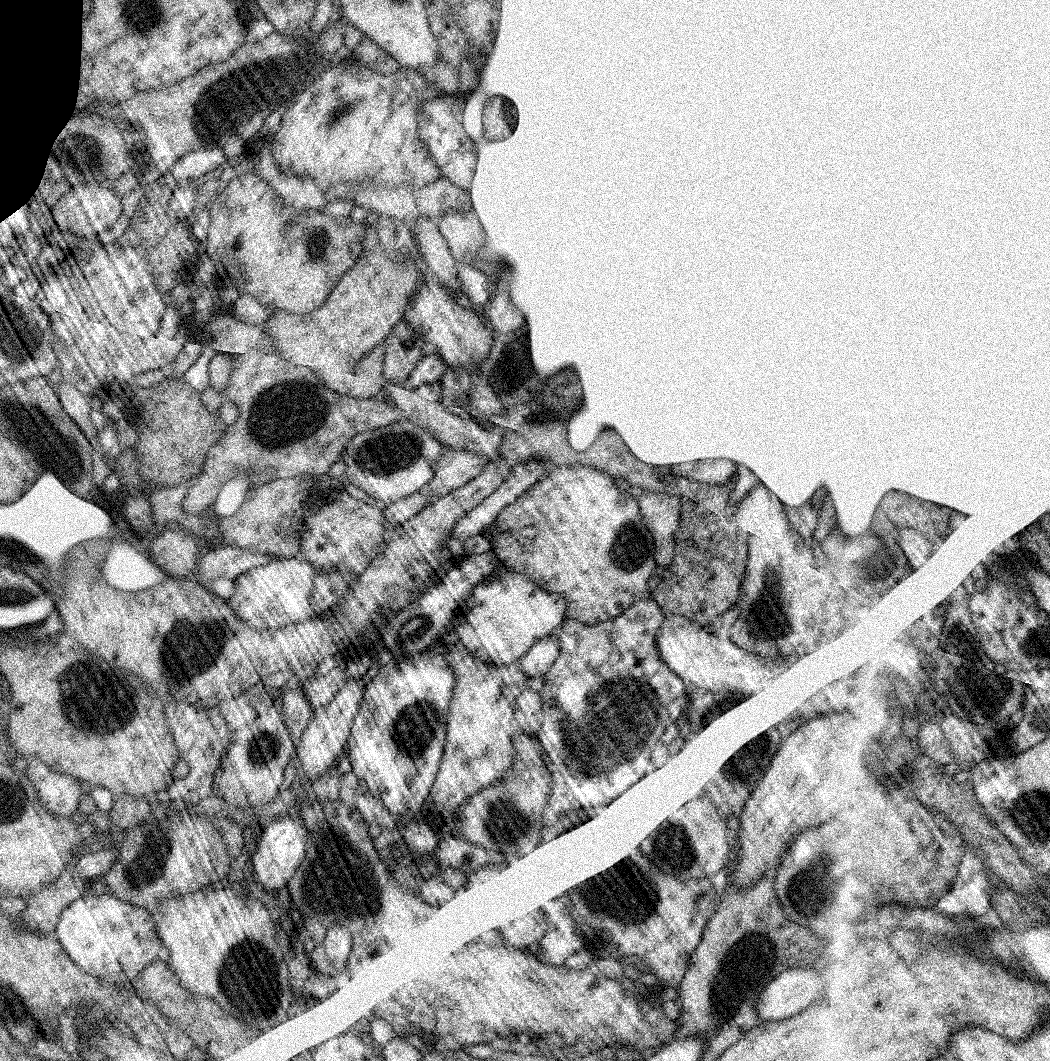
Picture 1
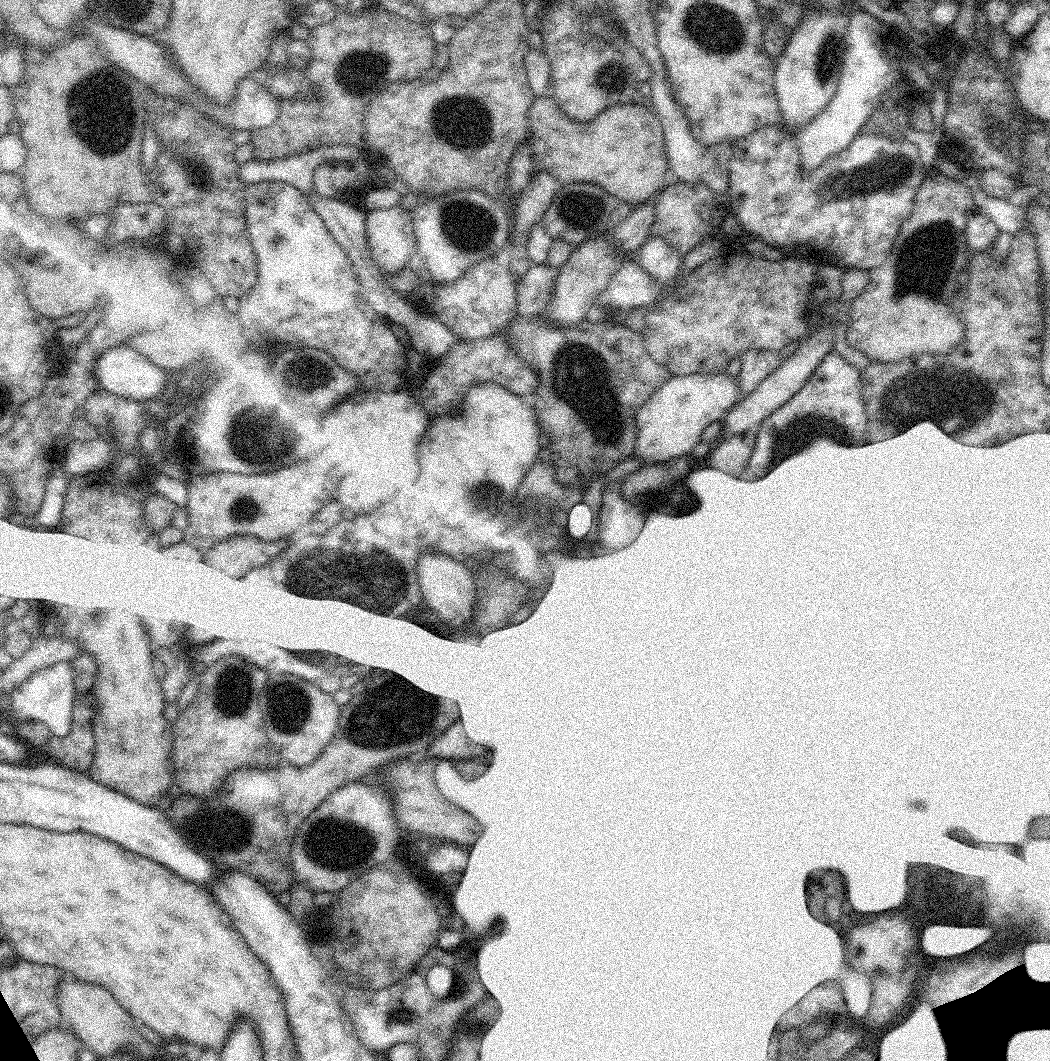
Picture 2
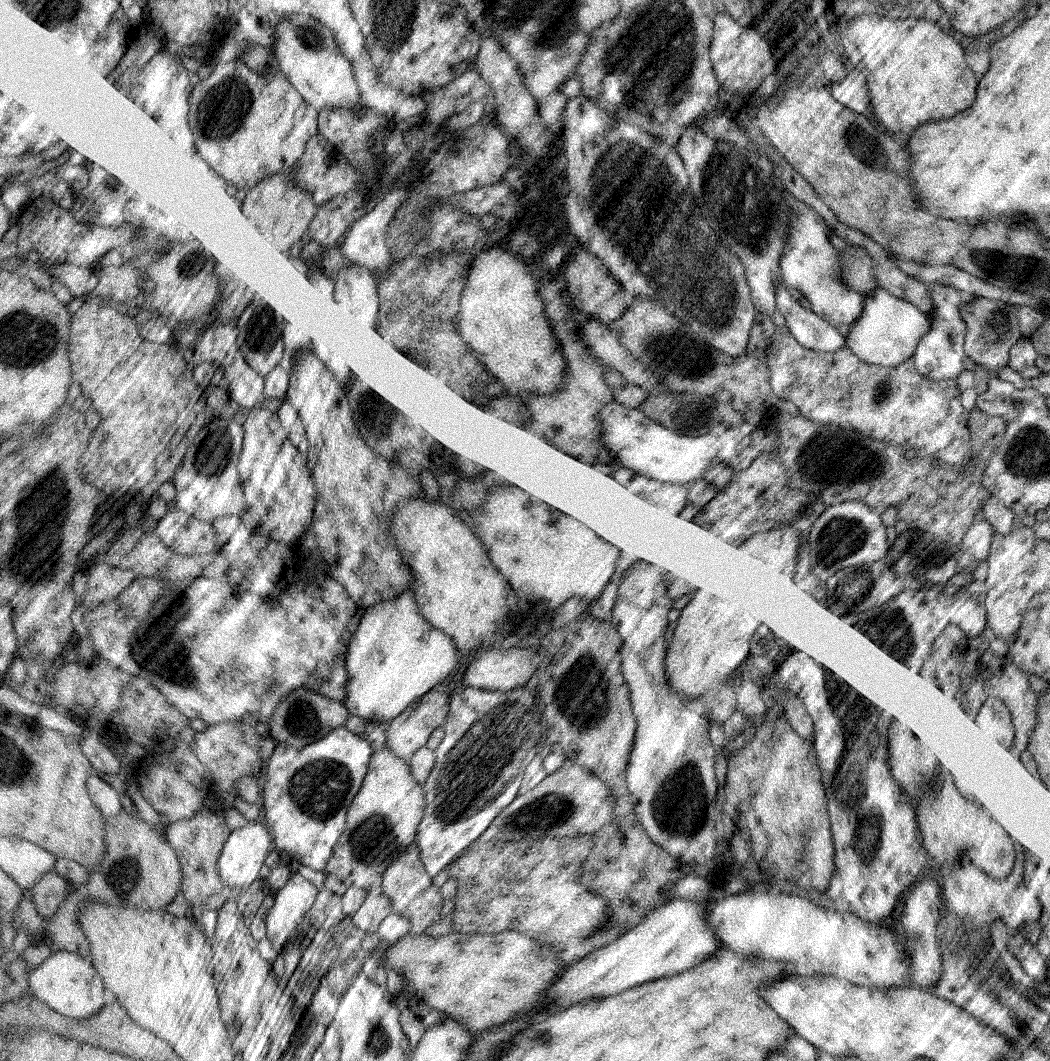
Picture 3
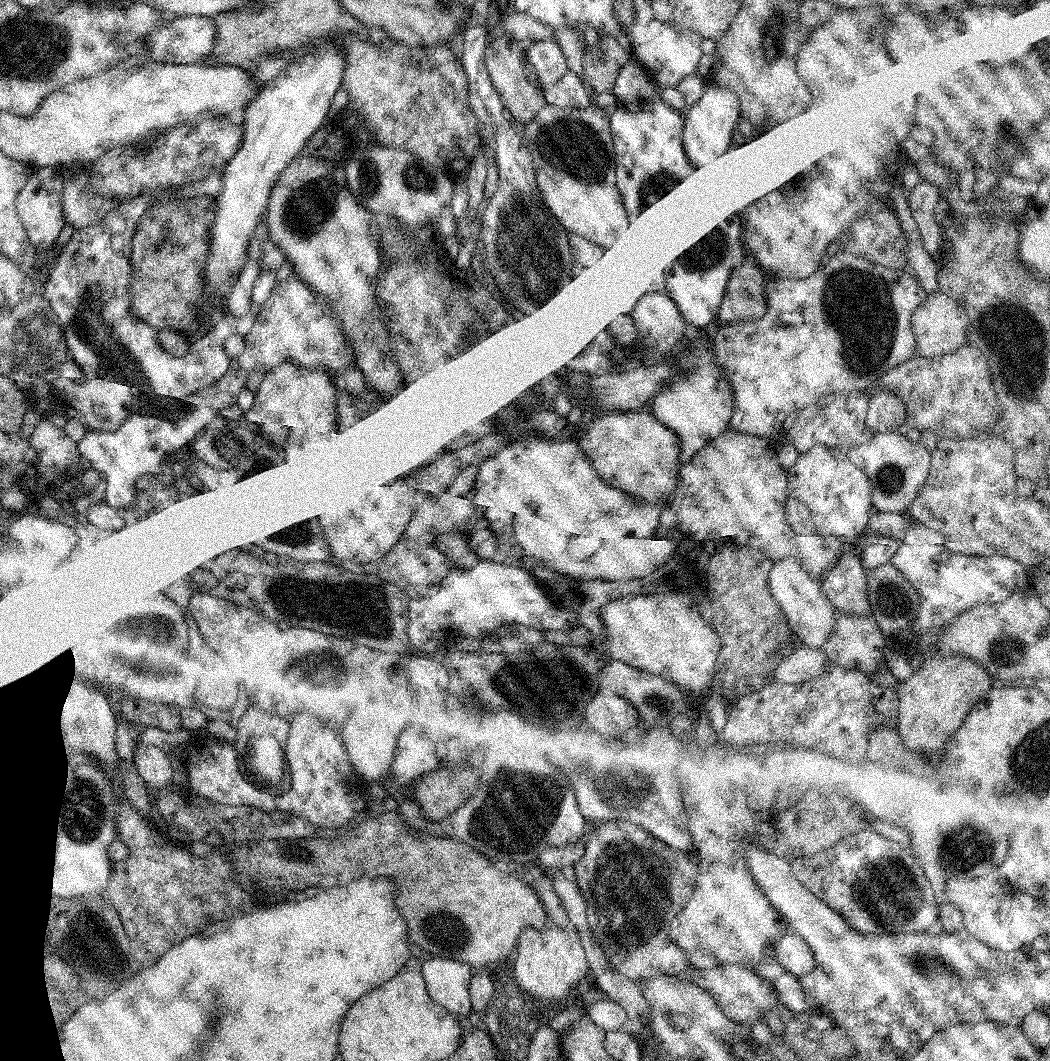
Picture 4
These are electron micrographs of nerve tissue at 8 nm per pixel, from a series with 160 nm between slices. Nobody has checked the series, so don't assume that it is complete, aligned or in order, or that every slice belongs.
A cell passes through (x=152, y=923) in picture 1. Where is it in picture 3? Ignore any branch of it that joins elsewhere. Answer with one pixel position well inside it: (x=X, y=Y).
(x=76, y=987)

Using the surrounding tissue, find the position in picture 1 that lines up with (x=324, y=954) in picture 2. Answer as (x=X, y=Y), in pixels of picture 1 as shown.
(x=904, y=908)

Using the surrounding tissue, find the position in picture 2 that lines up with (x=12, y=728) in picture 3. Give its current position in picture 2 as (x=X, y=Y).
(x=139, y=143)

